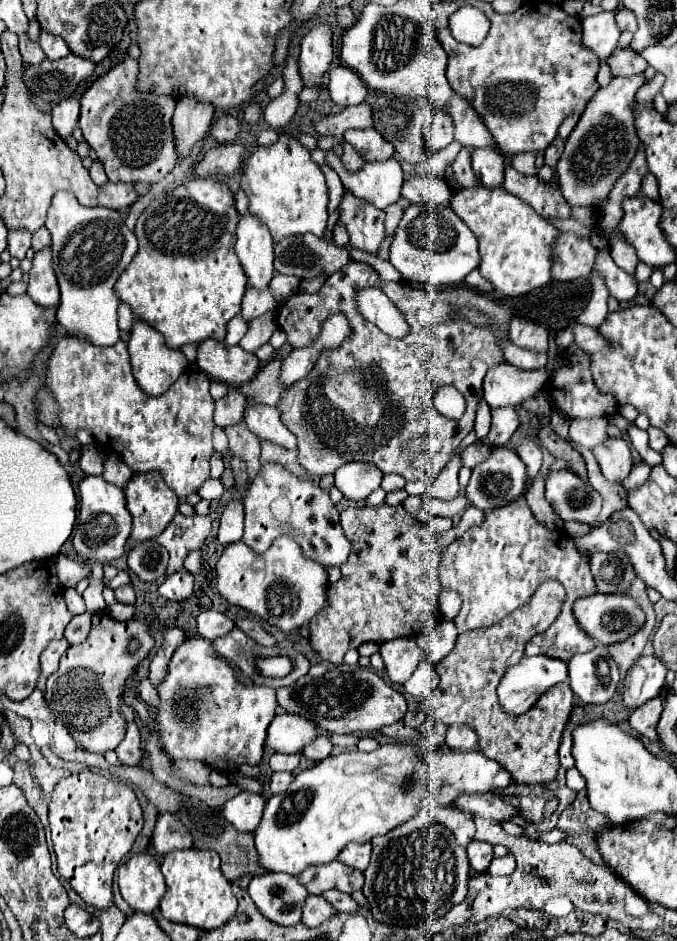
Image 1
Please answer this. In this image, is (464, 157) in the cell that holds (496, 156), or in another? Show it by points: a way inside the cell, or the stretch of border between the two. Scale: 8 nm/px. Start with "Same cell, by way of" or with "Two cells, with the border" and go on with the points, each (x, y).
Two cells, with the border (471, 150), (472, 167), (473, 170), (477, 173), (477, 176), (479, 177), (480, 183), (482, 185)

